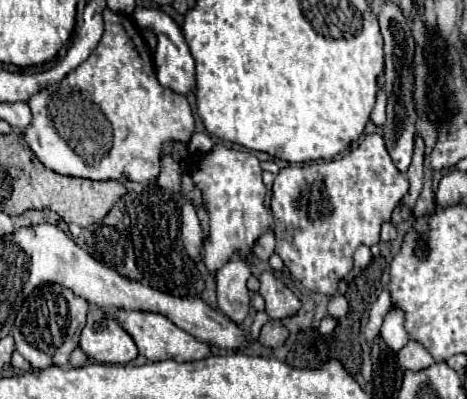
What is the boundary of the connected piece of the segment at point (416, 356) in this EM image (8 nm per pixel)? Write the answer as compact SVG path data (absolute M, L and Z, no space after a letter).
M409 341L397 355L399 365L407 371L423 371L431 365L435 365L435 359L423 349L421 345L415 345L415 341Z

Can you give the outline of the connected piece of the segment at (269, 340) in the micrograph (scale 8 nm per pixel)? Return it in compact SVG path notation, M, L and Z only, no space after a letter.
M269 321L269 323L263 325L261 335L259 335L259 343L261 343L261 345L271 347L271 349L277 349L277 347L281 347L285 341L287 341L287 333L285 333L285 327L283 327L281 323Z

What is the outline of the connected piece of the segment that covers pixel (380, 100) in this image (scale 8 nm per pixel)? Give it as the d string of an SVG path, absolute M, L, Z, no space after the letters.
M381 75L381 77L379 77L379 97L377 97L375 109L373 109L373 113L371 113L371 123L377 125L377 127L383 123L385 105L387 105L387 97L385 97L385 91L383 91L383 75Z

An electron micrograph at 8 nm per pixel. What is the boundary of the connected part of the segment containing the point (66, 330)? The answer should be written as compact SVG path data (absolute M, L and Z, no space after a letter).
M47 283L37 287L25 299L11 327L11 335L15 337L17 351L31 363L33 369L45 369L47 365L67 367L71 351L79 347L79 337L85 325L87 311L89 311L89 303L67 287L61 287L57 283Z

